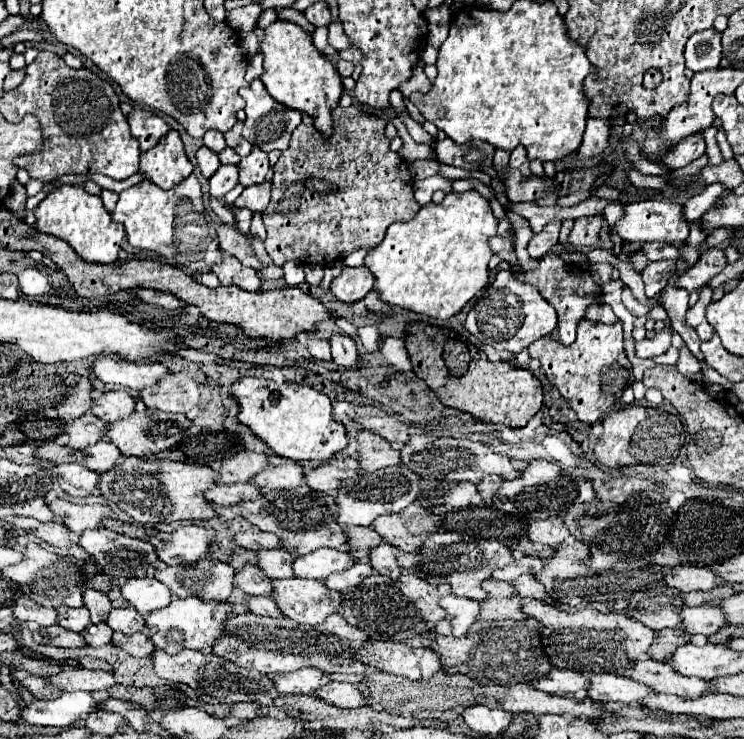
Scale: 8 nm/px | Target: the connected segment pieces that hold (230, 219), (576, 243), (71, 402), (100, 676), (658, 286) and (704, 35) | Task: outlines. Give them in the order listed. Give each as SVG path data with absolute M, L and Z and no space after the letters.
M209 197L209 205L211 205L211 209L217 213L217 217L221 219L221 223L225 223L225 225L229 225L229 227L237 227L235 217L233 217L233 211L229 209L229 205L227 205L225 201L215 199L215 197Z
M581 217L575 221L571 233L569 233L569 243L573 247L585 247L593 245L593 241L599 241L599 229L603 225L603 217Z
M81 377L79 383L73 387L73 391L55 407L57 417L63 421L73 421L73 419L81 417L85 411L89 411L91 403L93 403L91 381L87 377Z
M63 665L61 671L53 677L47 677L47 683L61 691L101 691L115 685L115 677L107 671L89 671L83 667Z
M657 261L657 263L649 263L643 269L643 283L645 283L645 295L653 297L655 293L663 291L669 277L677 271L677 263L675 261Z
M707 29L689 37L685 47L685 61L691 71L705 71L719 67L721 61L721 33Z

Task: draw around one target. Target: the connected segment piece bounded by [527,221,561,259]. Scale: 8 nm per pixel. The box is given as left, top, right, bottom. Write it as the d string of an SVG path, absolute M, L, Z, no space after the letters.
M551 221L543 227L541 233L533 235L529 241L529 257L531 259L541 259L553 245L557 245L559 239L559 229L561 229L561 221Z

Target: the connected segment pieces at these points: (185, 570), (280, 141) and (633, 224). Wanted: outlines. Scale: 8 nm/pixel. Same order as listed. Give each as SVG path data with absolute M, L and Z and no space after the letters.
M203 559L193 565L161 567L155 565L155 579L161 579L173 597L201 597L203 601L227 601L233 591L233 567L221 561Z
M255 79L249 87L241 89L241 97L245 99L245 113L247 113L247 119L245 119L245 127L243 127L243 137L259 147L261 151L269 153L273 149L287 149L289 147L289 139L291 139L291 133L295 131L295 127L301 123L301 113L295 111L295 109L287 109L283 107L281 103L277 103L265 89L265 85L261 83L261 79Z
M651 199L623 205L623 217L611 227L611 233L619 235L623 241L685 241L689 237L689 227L681 215L681 205L669 203L669 199Z

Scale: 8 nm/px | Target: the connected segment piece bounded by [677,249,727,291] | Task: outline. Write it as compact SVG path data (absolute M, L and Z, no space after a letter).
M707 249L705 253L701 253L697 265L689 267L683 275L679 275L677 285L679 285L679 289L687 289L687 291L701 289L717 273L721 273L725 265L727 265L727 259L725 259L723 249Z

